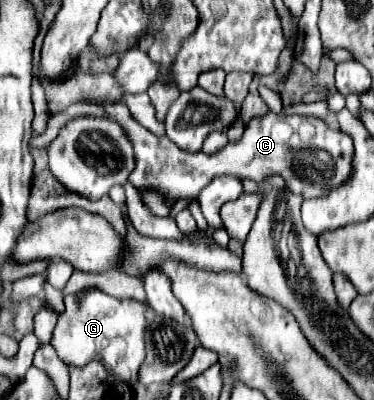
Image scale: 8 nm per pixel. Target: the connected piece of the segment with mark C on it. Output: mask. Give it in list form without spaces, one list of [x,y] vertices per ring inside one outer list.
[[[105,103],[109,119],[115,119],[123,129],[127,131],[129,139],[135,147],[135,171],[129,175],[129,181],[133,187],[137,187],[141,193],[159,193],[165,201],[177,201],[183,197],[195,199],[203,187],[211,183],[217,175],[235,175],[255,181],[263,189],[263,181],[271,177],[271,173],[281,175],[287,181],[289,187],[289,171],[295,175],[295,153],[301,149],[323,149],[333,157],[335,169],[329,175],[329,189],[341,185],[351,175],[351,155],[353,155],[353,141],[347,133],[341,129],[329,127],[319,117],[303,117],[303,115],[287,115],[287,113],[273,113],[267,111],[263,117],[253,117],[245,125],[245,133],[237,143],[227,143],[219,153],[207,155],[203,151],[199,153],[187,153],[179,149],[173,141],[167,137],[157,137],[151,131],[147,131],[141,123],[133,119],[127,105],[117,103]]]

